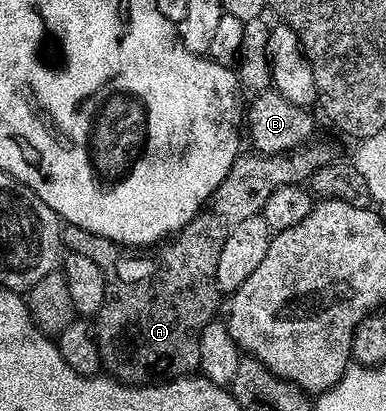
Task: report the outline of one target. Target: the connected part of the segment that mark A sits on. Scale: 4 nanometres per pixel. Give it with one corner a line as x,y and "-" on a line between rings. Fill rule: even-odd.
299,147
289,153
254,157
240,155
202,212
166,243
171,245
163,244
155,257
118,257
120,249
115,242
84,227
62,225
62,243
69,252
88,255
103,267
114,265
108,296
92,325
102,369
109,376
123,383
146,383
151,378
169,379
199,372
200,335
204,327
215,320
217,313
214,312
220,298
216,283
220,247
224,247
224,239
228,239
230,229
236,227
236,223
261,214
272,191
285,185
309,182
317,169
335,160
330,149
310,148

